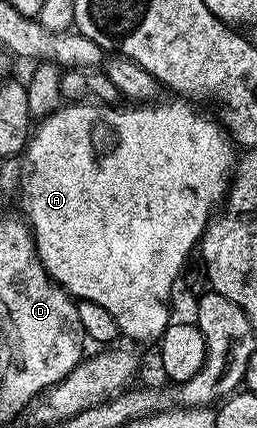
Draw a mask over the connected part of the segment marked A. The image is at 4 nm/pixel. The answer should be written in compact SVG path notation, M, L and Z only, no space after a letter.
M175 96L172 99L172 102L155 100L150 104L123 104L127 106L100 104L95 100L60 105L59 109L47 115L34 127L31 137L27 140L27 148L21 155L23 179L19 182L19 194L23 197L22 213L25 215L27 225L31 227L35 247L47 275L57 285L63 287L72 298L101 304L101 308L105 308L105 312L109 312L109 316L117 320L120 335L128 334L135 342L154 343L167 331L169 325L167 305L171 302L171 289L174 288L187 257L194 250L196 253L203 233L207 231L207 224L216 213L217 207L224 201L237 161L236 147L233 145L231 135L214 117L211 119L207 114L198 114L191 107L194 105L182 97Z

